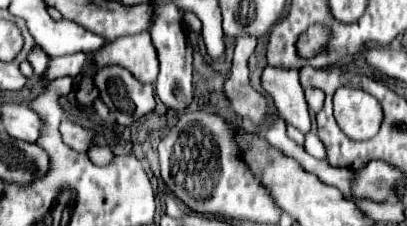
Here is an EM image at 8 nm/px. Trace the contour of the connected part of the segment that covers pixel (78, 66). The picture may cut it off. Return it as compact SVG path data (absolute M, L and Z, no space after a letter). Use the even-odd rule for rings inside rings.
M85 52L61 56L61 58L49 58L49 66L45 70L45 78L55 80L59 76L77 76L85 66Z

